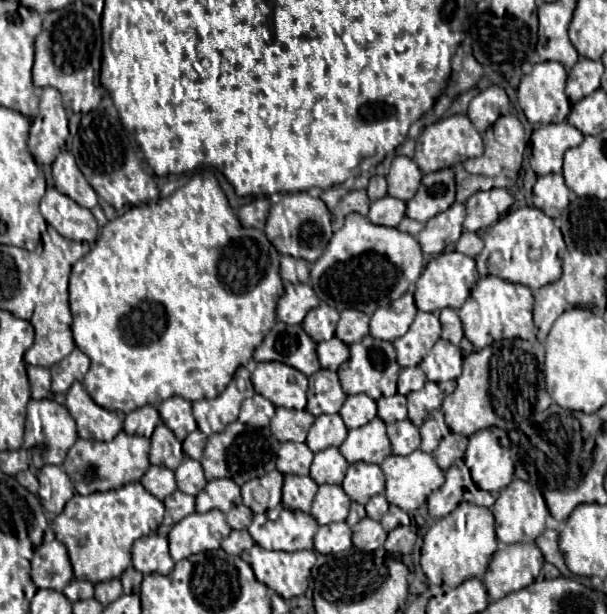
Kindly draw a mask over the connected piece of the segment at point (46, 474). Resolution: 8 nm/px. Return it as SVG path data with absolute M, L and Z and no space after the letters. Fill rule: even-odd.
M43 466L37 474L39 478L39 498L47 512L61 514L63 506L71 500L75 494L71 480L67 478L65 470L61 466Z

